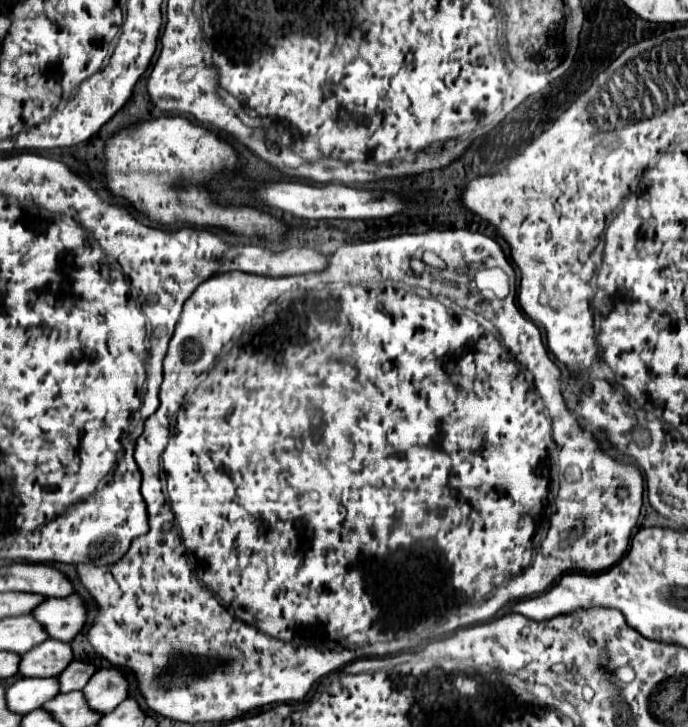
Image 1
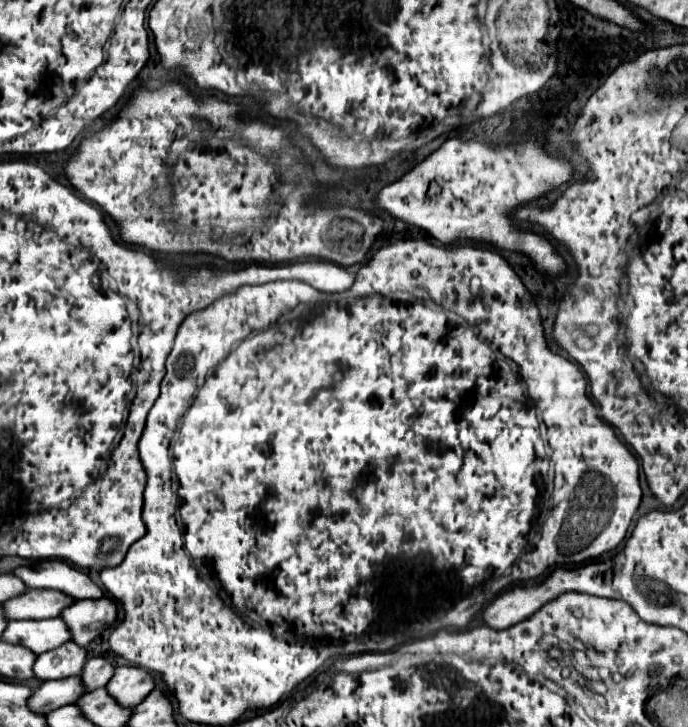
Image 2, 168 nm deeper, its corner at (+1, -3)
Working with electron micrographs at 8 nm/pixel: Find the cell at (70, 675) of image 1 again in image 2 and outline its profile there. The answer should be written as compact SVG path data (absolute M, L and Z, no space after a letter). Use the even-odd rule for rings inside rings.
M89 658L79 674L79 680L83 684L83 690L91 692L105 686L109 682L109 676L113 676L113 666L105 658Z

